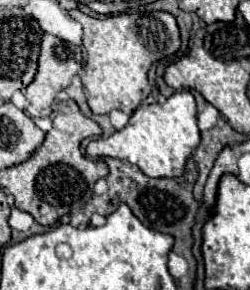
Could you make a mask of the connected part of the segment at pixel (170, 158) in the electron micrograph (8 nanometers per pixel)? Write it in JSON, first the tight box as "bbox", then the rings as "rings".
{"bbox":[87,91,199,177],"rings":[[[189,91],[173,93],[165,103],[139,105],[129,123],[109,137],[99,137],[87,145],[89,157],[115,157],[137,165],[147,177],[179,177],[185,173],[185,163],[199,145],[195,97]]]}

